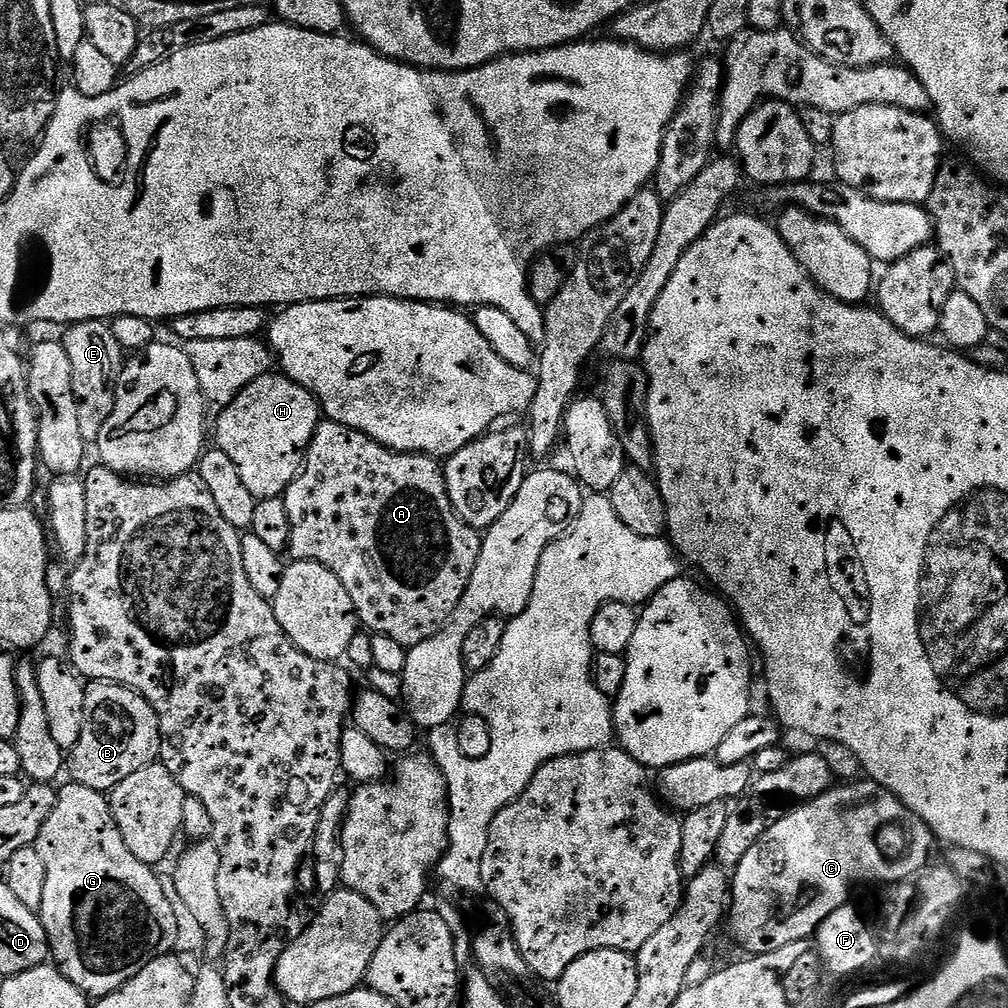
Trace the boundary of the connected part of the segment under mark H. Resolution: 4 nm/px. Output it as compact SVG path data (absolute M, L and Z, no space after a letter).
M269 374L260 376L246 390L242 390L219 413L216 420L215 447L221 448L238 466L238 475L242 482L250 489L257 500L283 497L284 491L294 482L294 478L304 467L304 457L308 455L308 447L312 445L314 432L322 419L320 401L313 398L302 386L298 386L288 376L283 374Z

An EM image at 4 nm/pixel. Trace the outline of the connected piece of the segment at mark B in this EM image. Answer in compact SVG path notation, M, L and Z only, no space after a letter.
M93 680L85 683L84 725L82 738L70 749L66 772L71 783L90 786L90 790L111 793L118 782L138 774L146 766L160 760L160 723L158 714L133 690L121 684Z

